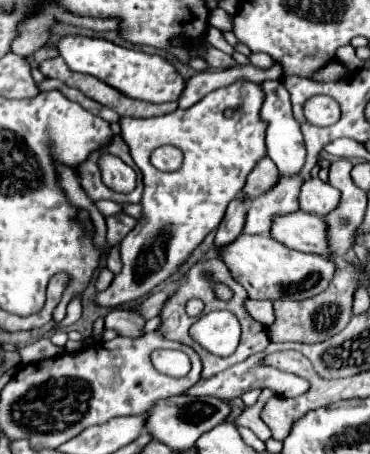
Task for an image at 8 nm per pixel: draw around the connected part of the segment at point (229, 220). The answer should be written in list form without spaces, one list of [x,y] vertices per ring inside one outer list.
[[[238,196],[228,204],[226,216],[220,222],[216,238],[214,238],[214,248],[222,248],[222,246],[234,242],[242,234],[244,214],[246,214],[246,200],[242,196]]]

